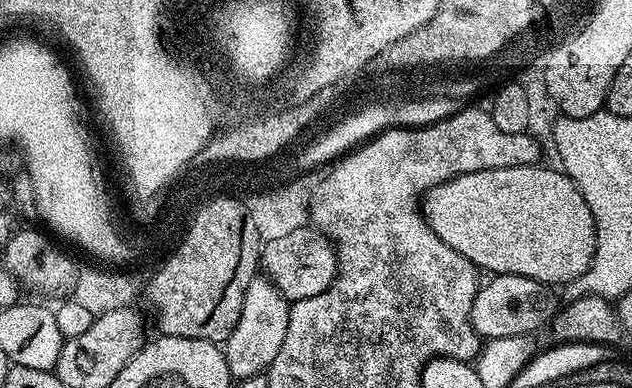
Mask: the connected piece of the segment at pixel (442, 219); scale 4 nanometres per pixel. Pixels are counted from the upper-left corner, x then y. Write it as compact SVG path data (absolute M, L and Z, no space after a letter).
M543 164L499 170L480 170L444 182L423 199L423 213L429 227L455 252L459 252L490 275L527 276L546 284L566 284L583 276L595 256L597 225L579 188L560 169L547 170Z

